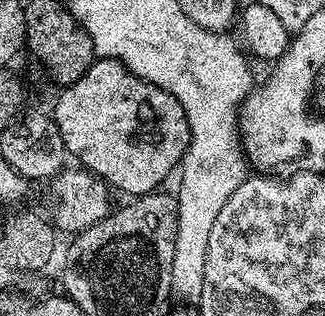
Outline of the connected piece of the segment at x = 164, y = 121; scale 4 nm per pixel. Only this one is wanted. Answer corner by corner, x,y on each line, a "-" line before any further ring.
115,57
96,59
76,83
61,88
58,94
54,116
57,130
66,142
65,150
71,156
73,153
80,160
77,162
89,173
95,173
105,185
113,190
121,189
132,197
157,192
163,186
160,184
177,172
192,142
190,123
186,111
182,111
182,103
178,103
174,95
162,91
162,87
134,75

